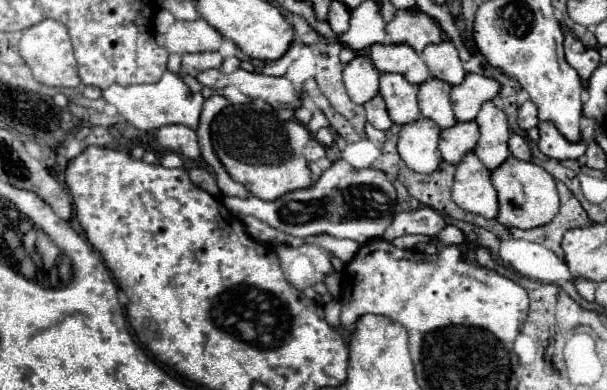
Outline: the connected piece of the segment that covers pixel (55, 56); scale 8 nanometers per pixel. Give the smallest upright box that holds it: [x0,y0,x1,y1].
[19,20,81,88]

